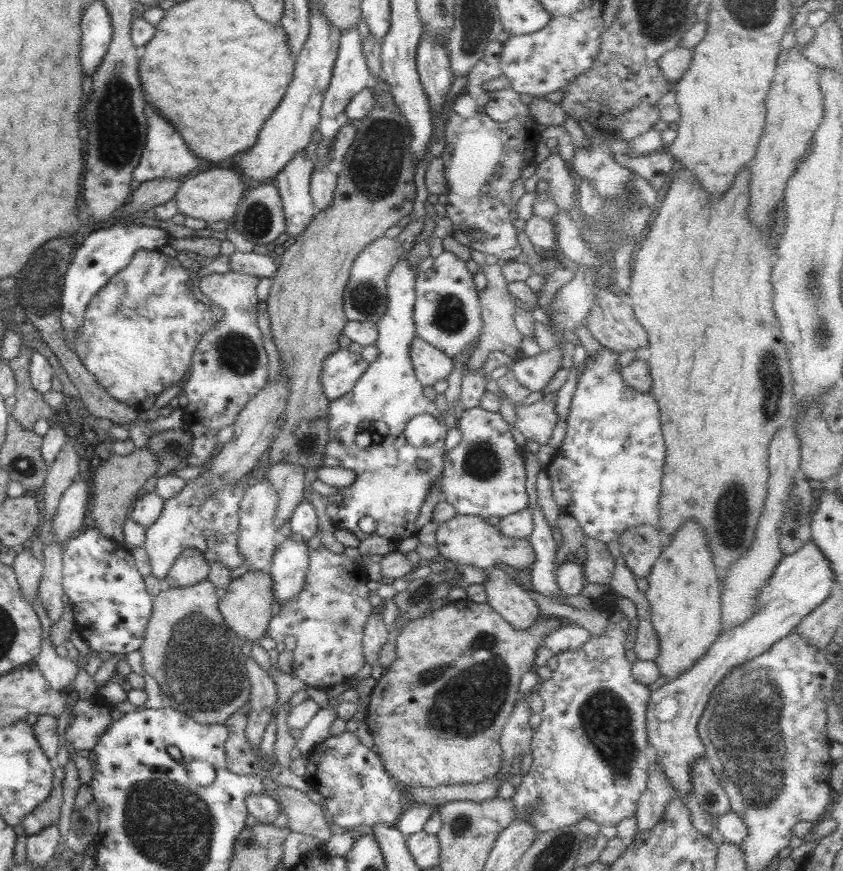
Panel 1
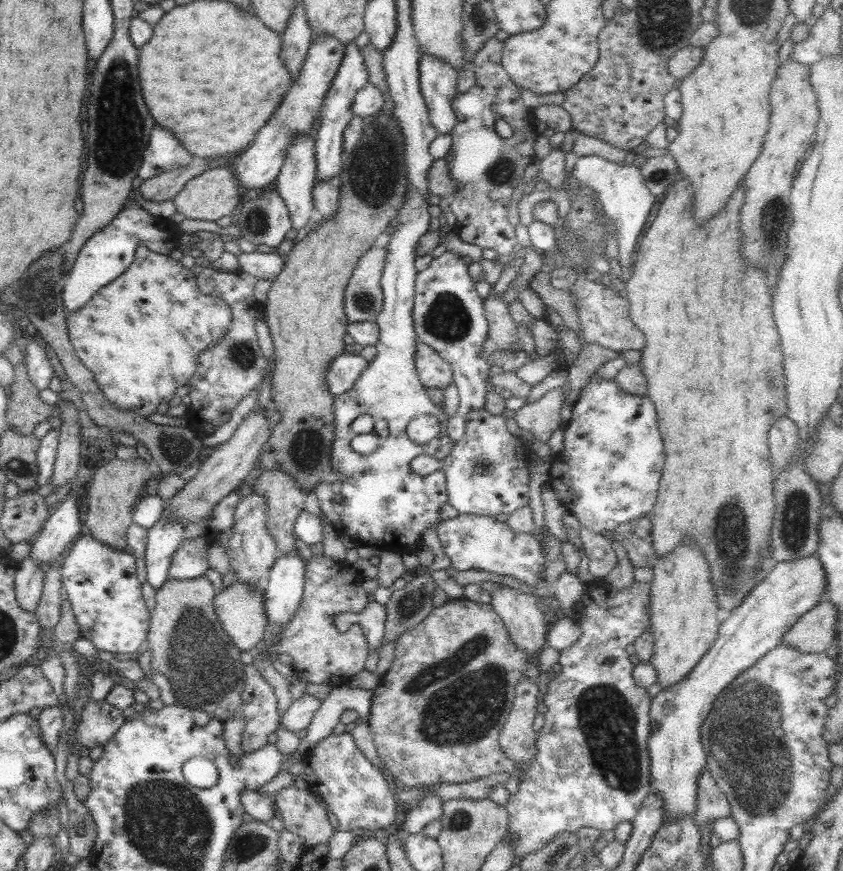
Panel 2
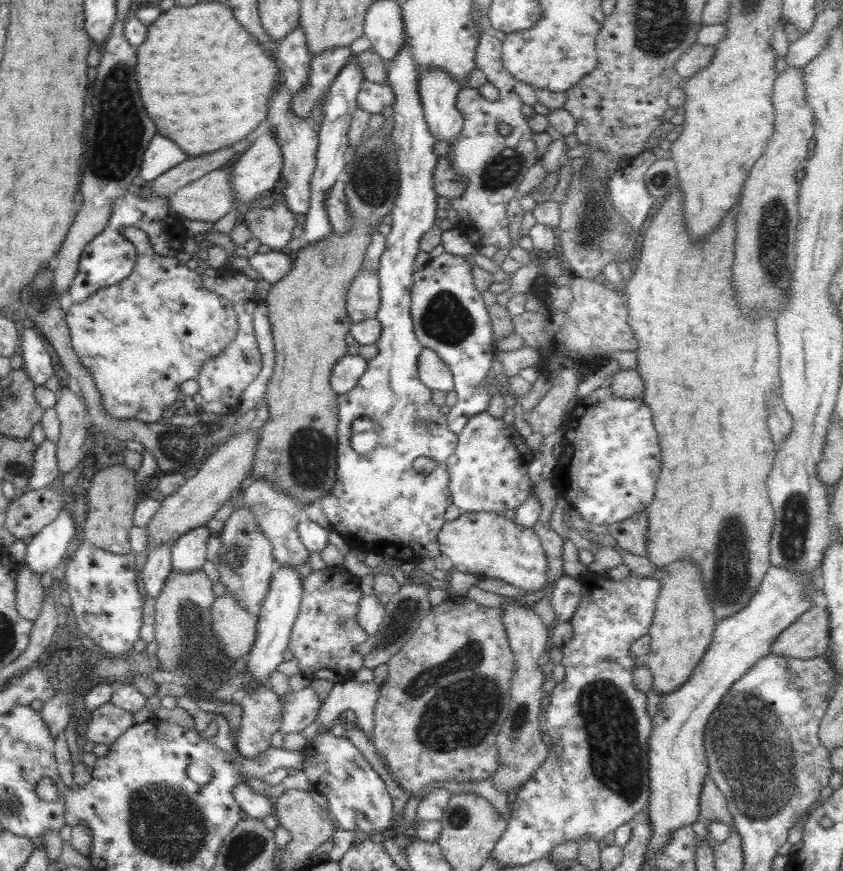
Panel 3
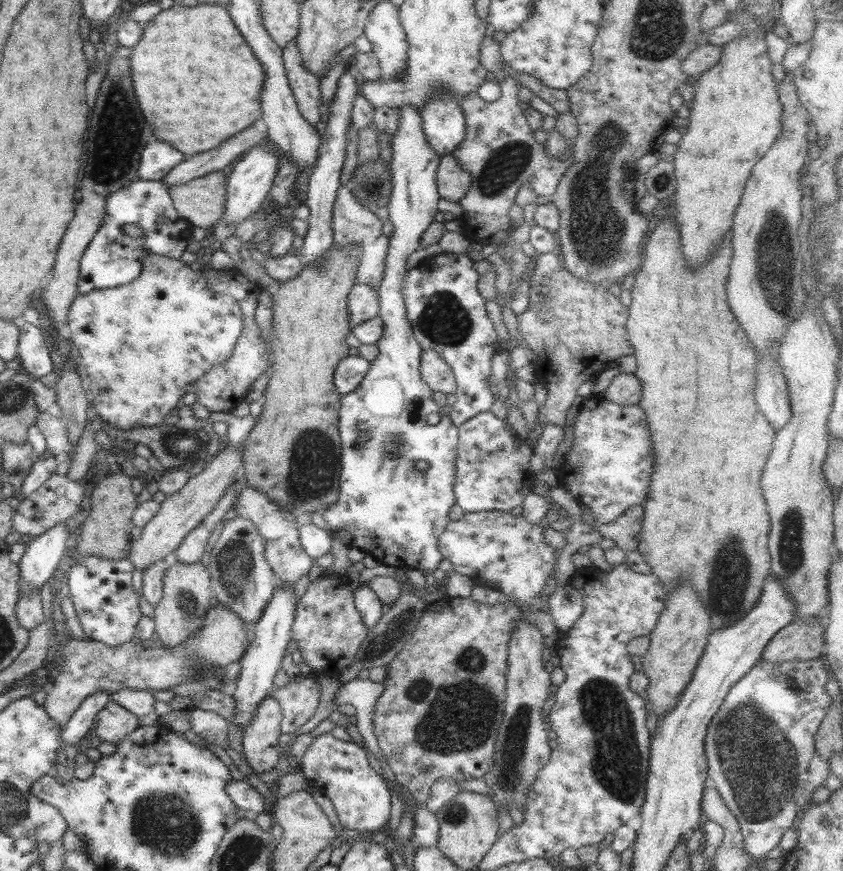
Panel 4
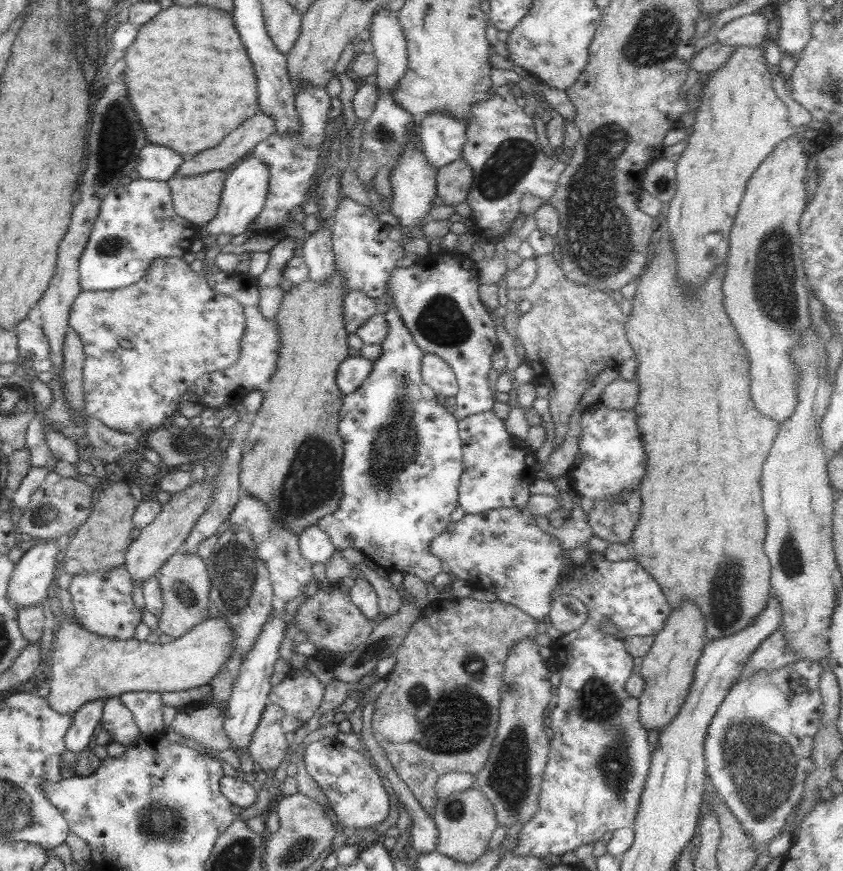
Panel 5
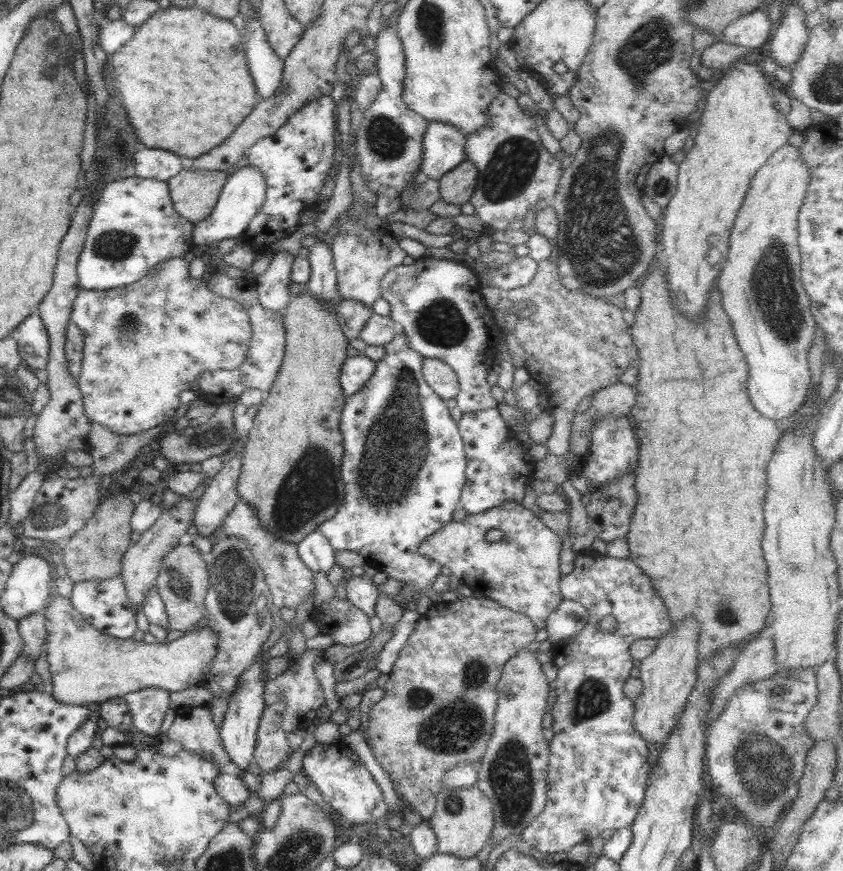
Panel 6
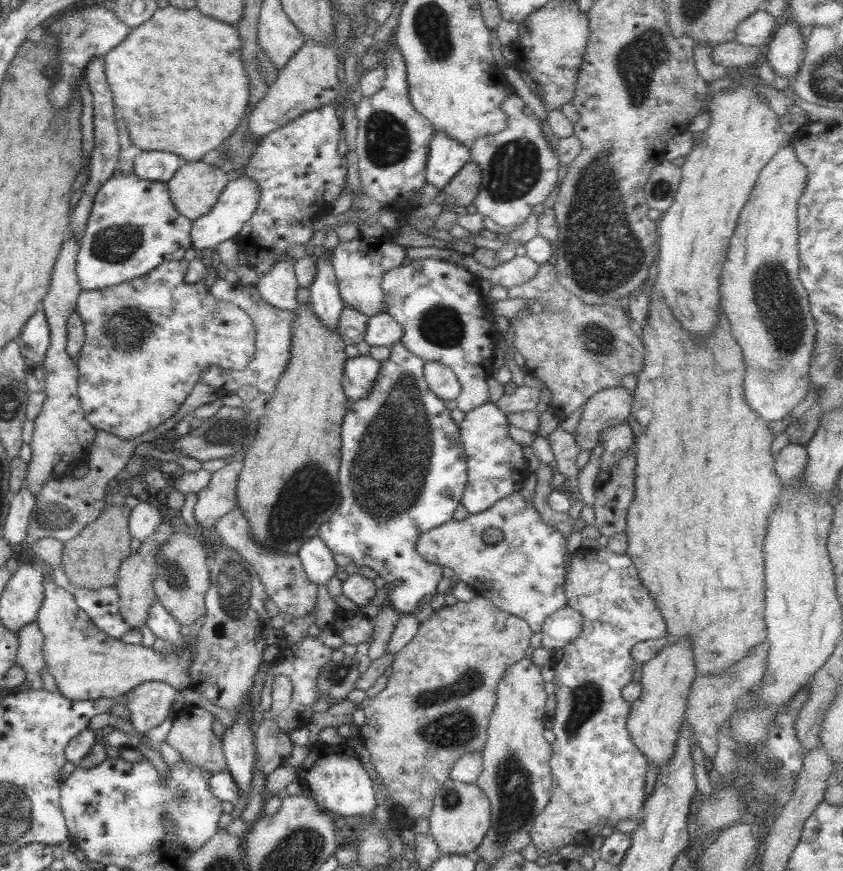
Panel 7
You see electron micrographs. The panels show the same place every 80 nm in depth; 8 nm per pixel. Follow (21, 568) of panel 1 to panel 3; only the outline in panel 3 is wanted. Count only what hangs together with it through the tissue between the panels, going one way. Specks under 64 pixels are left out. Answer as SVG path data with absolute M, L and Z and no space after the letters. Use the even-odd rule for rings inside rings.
M25 564L17 576L15 605L19 615L30 622L38 618L45 598L40 579L41 576L26 568Z

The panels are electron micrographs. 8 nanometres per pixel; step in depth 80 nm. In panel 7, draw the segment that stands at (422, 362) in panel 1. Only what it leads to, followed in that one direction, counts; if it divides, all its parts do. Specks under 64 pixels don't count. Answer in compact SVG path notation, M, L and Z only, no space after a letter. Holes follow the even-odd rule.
M425 361L423 373L429 389L443 401L454 400L460 394L461 384L449 366Z

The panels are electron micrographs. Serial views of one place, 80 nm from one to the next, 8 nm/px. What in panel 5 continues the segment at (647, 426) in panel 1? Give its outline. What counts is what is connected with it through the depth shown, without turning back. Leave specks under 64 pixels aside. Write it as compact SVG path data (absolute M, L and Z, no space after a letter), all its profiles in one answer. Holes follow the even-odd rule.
M594 404L580 412L579 425L582 428L580 448L567 476L574 491L593 503L610 499L631 488L637 490L646 473L646 453L638 432L635 410L606 408L604 405Z

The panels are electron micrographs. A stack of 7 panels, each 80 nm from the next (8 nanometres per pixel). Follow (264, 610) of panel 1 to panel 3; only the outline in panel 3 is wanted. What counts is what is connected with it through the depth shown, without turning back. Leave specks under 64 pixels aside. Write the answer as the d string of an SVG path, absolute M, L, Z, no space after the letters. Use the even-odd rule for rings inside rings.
M224 592L223 595L217 596L212 603L212 626L217 643L219 646L219 654L224 653L232 660L237 660L246 656L252 648L253 642L256 640L257 616L243 609L232 593Z

